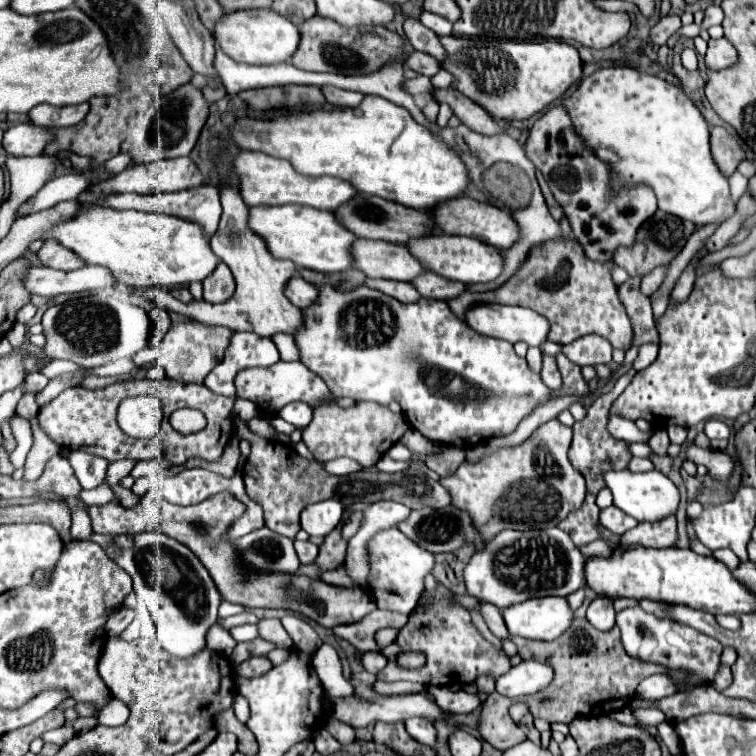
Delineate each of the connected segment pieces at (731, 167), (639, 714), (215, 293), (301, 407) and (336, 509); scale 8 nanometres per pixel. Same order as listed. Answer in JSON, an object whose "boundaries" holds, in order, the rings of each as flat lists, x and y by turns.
{"boundaries":[[[713,126,711,128,711,154,721,170,723,176,731,176,741,160,745,160,745,150,741,148,741,142,737,136,731,136,727,128]],[[639,708,633,710,633,716,643,726,657,726,663,722,663,714,657,708]],[[219,262,215,272,207,276,207,280,203,280,203,300,211,304,225,302,233,296,233,292,235,292,233,274,223,262]],[[291,402,285,408,281,408,281,412,279,412,279,416,285,422,289,422,301,430,311,422,311,414,313,414,313,408,309,404,303,404,303,402]],[[323,500,305,506,301,512,301,529,310,537,325,537,341,520,343,504,337,500]]]}

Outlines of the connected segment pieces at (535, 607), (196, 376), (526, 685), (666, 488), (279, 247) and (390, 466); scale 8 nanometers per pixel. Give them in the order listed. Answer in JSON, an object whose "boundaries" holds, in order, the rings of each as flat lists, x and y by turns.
{"boundaries":[[[564,597,531,598,501,610,509,634,529,640,555,640,573,620,573,610]],[[181,322,173,324,167,336,159,342,159,364,165,368,167,378,179,380,179,382,193,382,193,384,203,384,205,376,223,360,223,352,229,344,231,330,221,328,221,326,207,326,199,322]],[[523,660,495,680,495,690,509,698,535,694,551,682,551,668,537,660]],[[611,470,605,476,607,488,613,492,613,504,633,516,637,522,659,522,675,514,679,508,679,488,663,476,659,470,631,472,631,470]],[[285,204,285,206,253,206,247,218,247,226,263,238,267,244,269,252,279,258,279,260,291,260,299,268,311,268,317,272,341,272,343,268,351,266,351,244,357,240,355,234,345,232,345,228,335,220,331,212,323,212,317,208,307,208,307,206,295,206,295,204]],[[383,456,379,462,377,462,377,468,381,472,399,472,399,470,405,470,409,464,407,462,397,462,397,460,391,460,389,456]]]}

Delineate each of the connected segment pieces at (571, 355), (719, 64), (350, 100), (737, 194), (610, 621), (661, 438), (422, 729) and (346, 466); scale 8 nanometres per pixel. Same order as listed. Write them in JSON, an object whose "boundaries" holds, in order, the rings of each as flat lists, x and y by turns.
{"boundaries":[[[587,334,571,344,563,346,561,352,577,366,593,366,593,364,609,364,611,362,611,344,607,338,599,334]],[[727,38,709,40,709,48,705,54,705,66,711,70,723,70,737,60,737,52]],[[321,86,321,92,323,92,325,100,329,104,333,104,333,106,355,108,363,100,363,94,349,92,349,90,341,90,341,88,335,88,335,86]],[[735,172,731,178,729,178,729,186,731,186,731,200,739,200,743,196,743,192,747,190,747,178,741,176,739,172]],[[595,598,587,608,587,620,599,630,611,630,615,626,615,614,609,598]],[[657,430,655,436,649,440,649,446,651,446,653,452,659,454,659,456,665,456,665,454,667,454,669,444,671,444,671,442,669,442,669,436,667,436,665,430]],[[413,716,413,718,409,718,409,720,405,722,405,726,407,726,407,732,409,732,415,740,419,740,419,742,423,742,423,744,427,744,427,746,435,746,437,732,435,732,435,726,433,726,431,720]],[[335,458,335,460,329,460,325,462,325,468,327,472,331,474,349,474,349,472,357,472,357,470,363,470,363,466,351,458]]]}

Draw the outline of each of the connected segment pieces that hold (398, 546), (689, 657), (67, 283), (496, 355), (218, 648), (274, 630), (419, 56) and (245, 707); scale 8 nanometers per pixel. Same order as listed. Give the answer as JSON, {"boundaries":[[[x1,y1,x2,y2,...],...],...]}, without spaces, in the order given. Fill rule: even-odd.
{"boundaries":[[[397,528,381,530,367,542,369,552,369,588,377,602,377,608,389,612,409,614,417,606,417,598,423,592,423,576,433,570,433,554,411,544]],[[639,606,621,610,617,614,617,626,621,628,621,640,623,640,623,646,629,656,639,658,643,662,661,664,669,670,685,670,689,674,685,680,671,678,677,692,691,692,693,688,697,688,699,682,711,684,715,674,719,672,723,646,715,638,705,636,703,632,697,632,691,626,679,624,675,620,657,618,655,614,643,612,643,608,639,608]],[[35,266,35,268,27,268,21,280,31,294,47,296,47,298,115,284,115,278,111,278,111,272,107,272,107,268,95,268,95,266,83,266,73,272]],[[323,284,315,304,301,310,301,318,303,326,295,334,299,360,321,376,337,398,349,396,357,402,365,400,381,406,397,402,409,424,433,440,451,444,453,438,457,438,465,444,473,436,475,442,493,436,507,436,515,432,519,422,537,406,553,398,551,388,543,384,539,374,531,372,525,358,517,356,511,342,473,332,447,308,447,302,443,300,419,298,413,304,403,304,367,286,339,292,337,288,331,288,331,284],[371,314,379,314,379,324,373,322],[453,380,459,382,459,388,455,390,451,388]],[[211,626,209,632,207,632,207,646,223,656,229,656,235,648,235,640,229,636,229,632,221,626]],[[263,618,257,622,257,628,259,628,259,636,265,638,265,640,271,640,275,642,279,648,291,648,293,642,289,638,289,634,285,632,285,628,281,626,281,622,277,618]],[[411,52,405,60,405,66,415,70,417,74,423,74,423,76,433,76,439,72,439,62,433,58,433,56,427,56,425,52]],[[241,694,235,696,233,710,235,710,235,716,237,716,241,722,247,722,247,716,249,716,249,704,247,704,247,700,243,700]]]}

